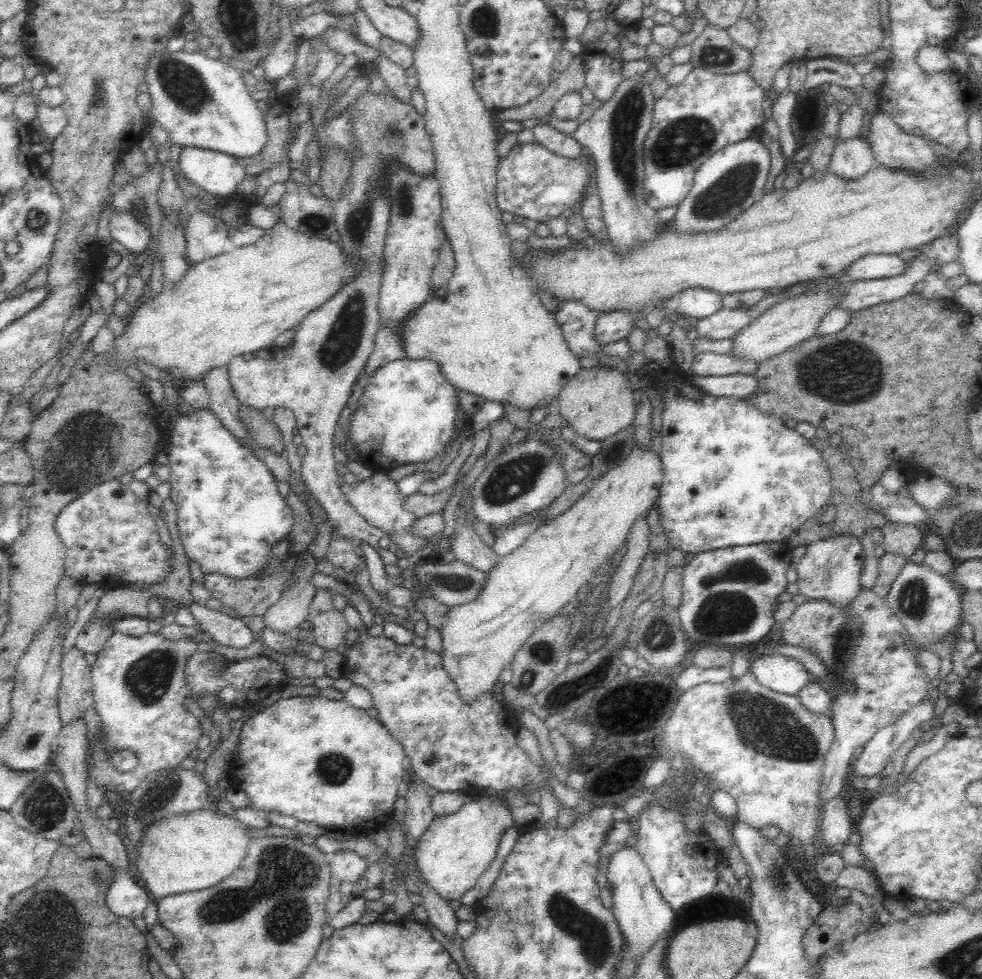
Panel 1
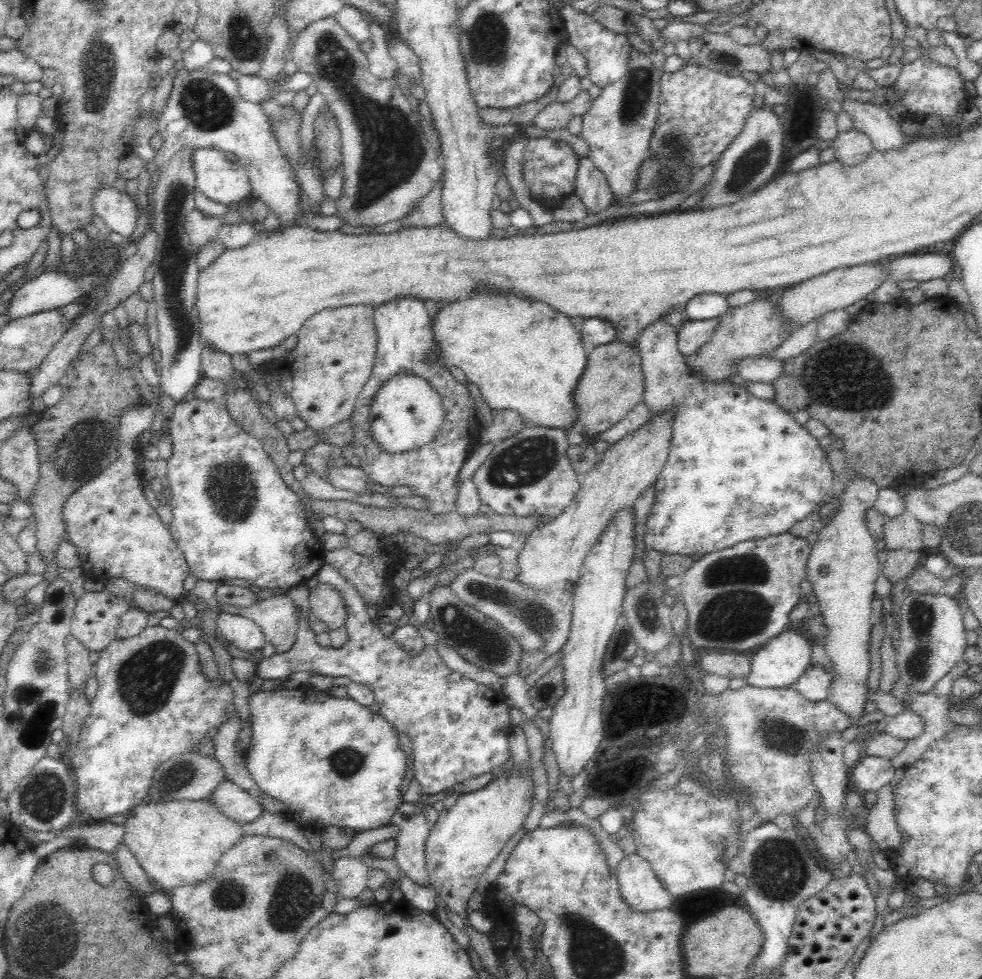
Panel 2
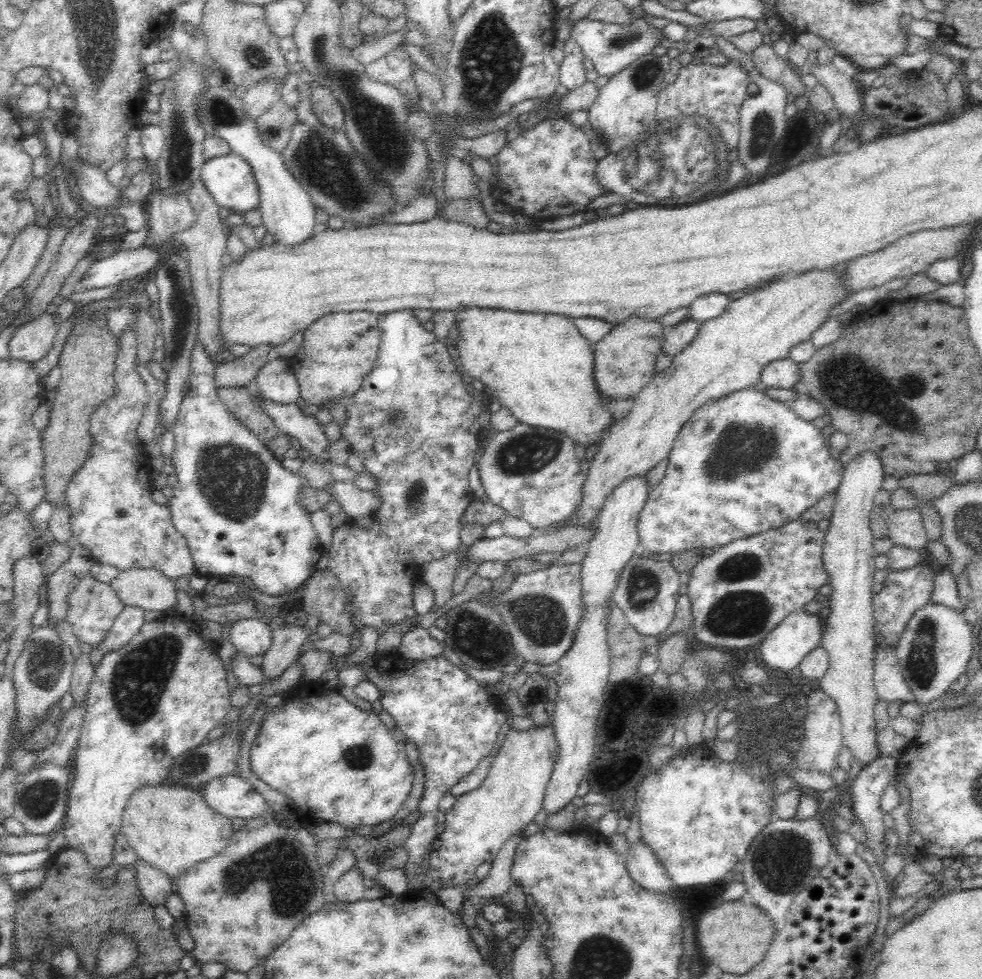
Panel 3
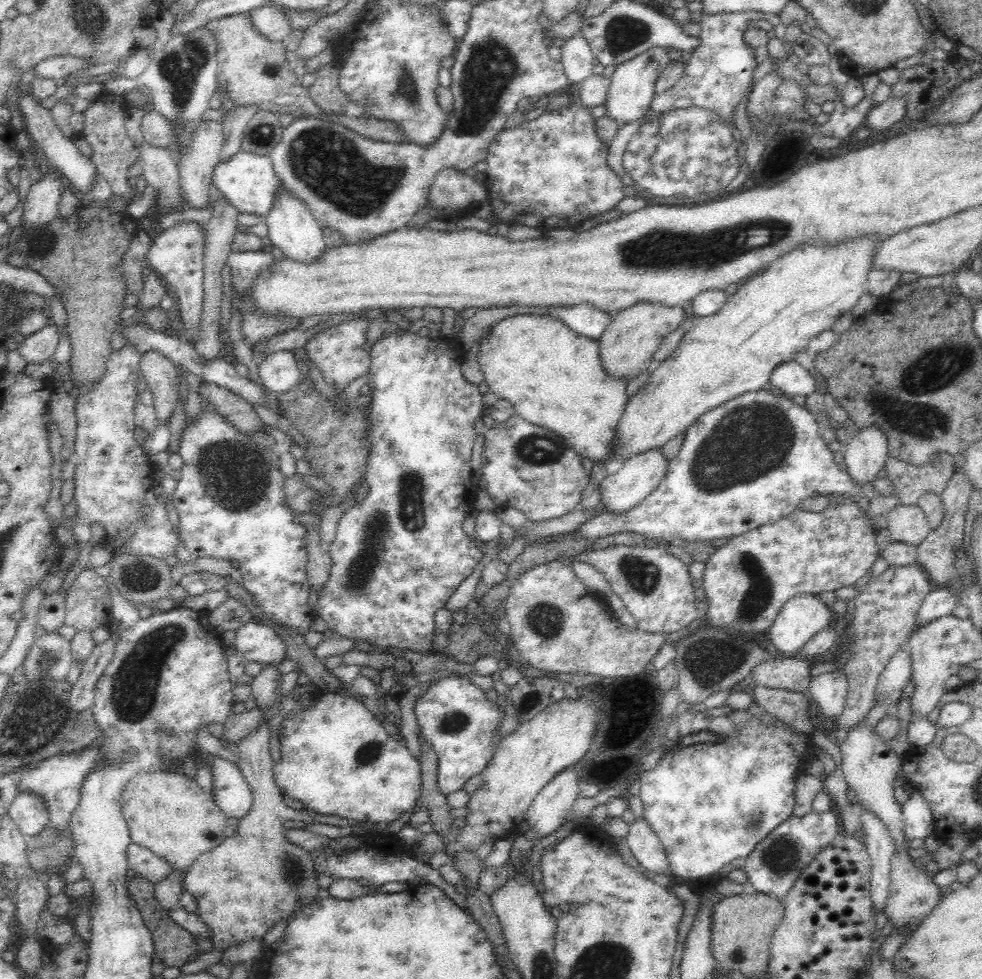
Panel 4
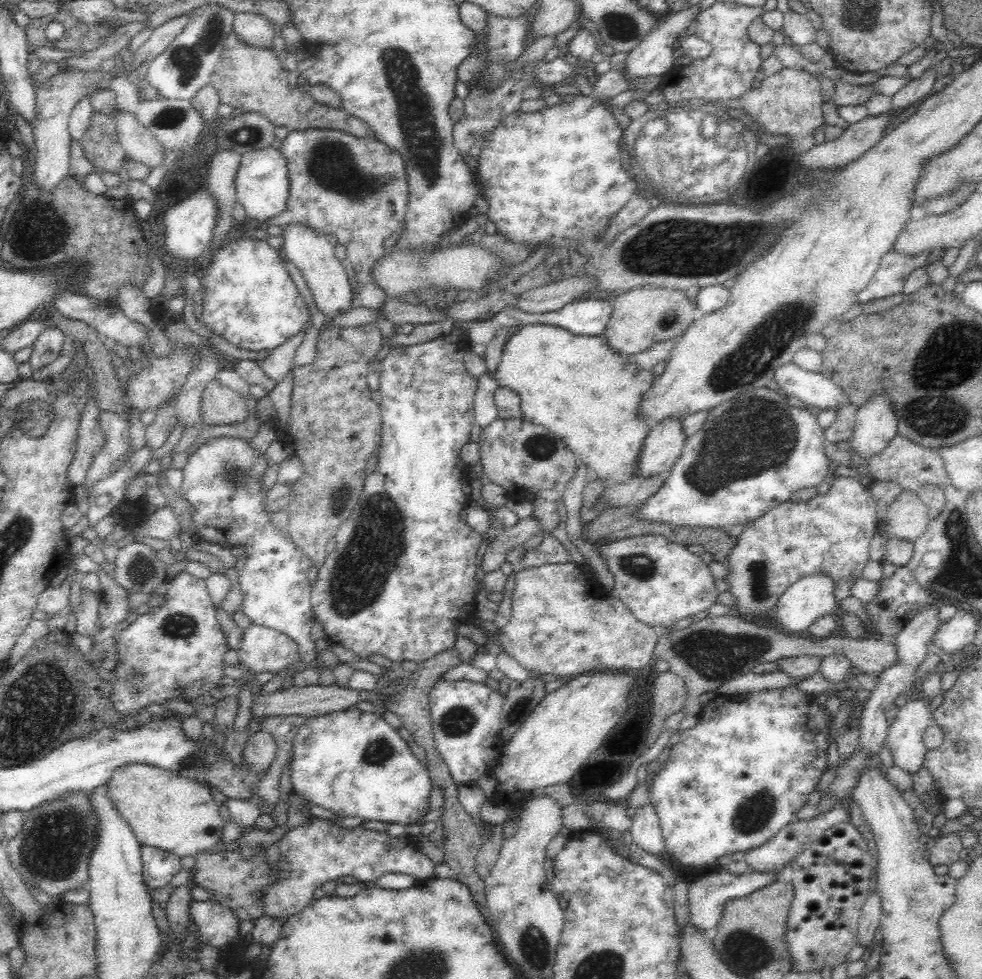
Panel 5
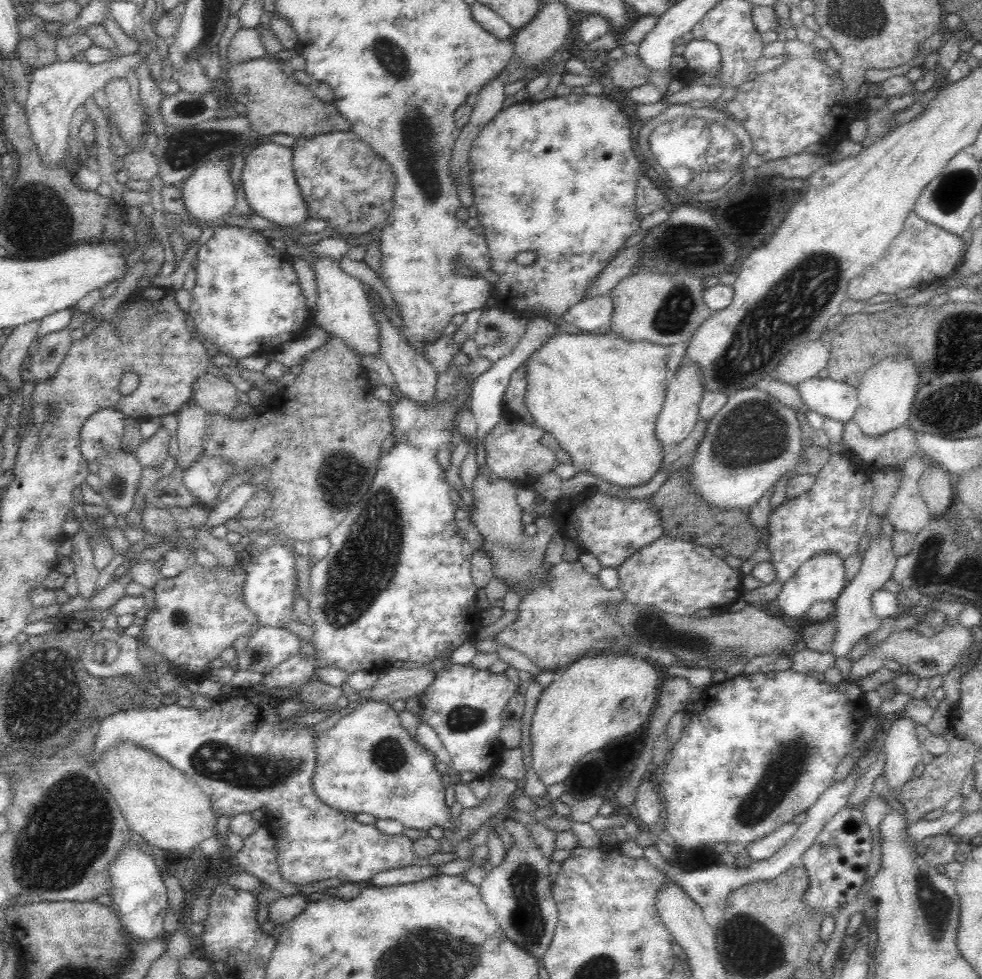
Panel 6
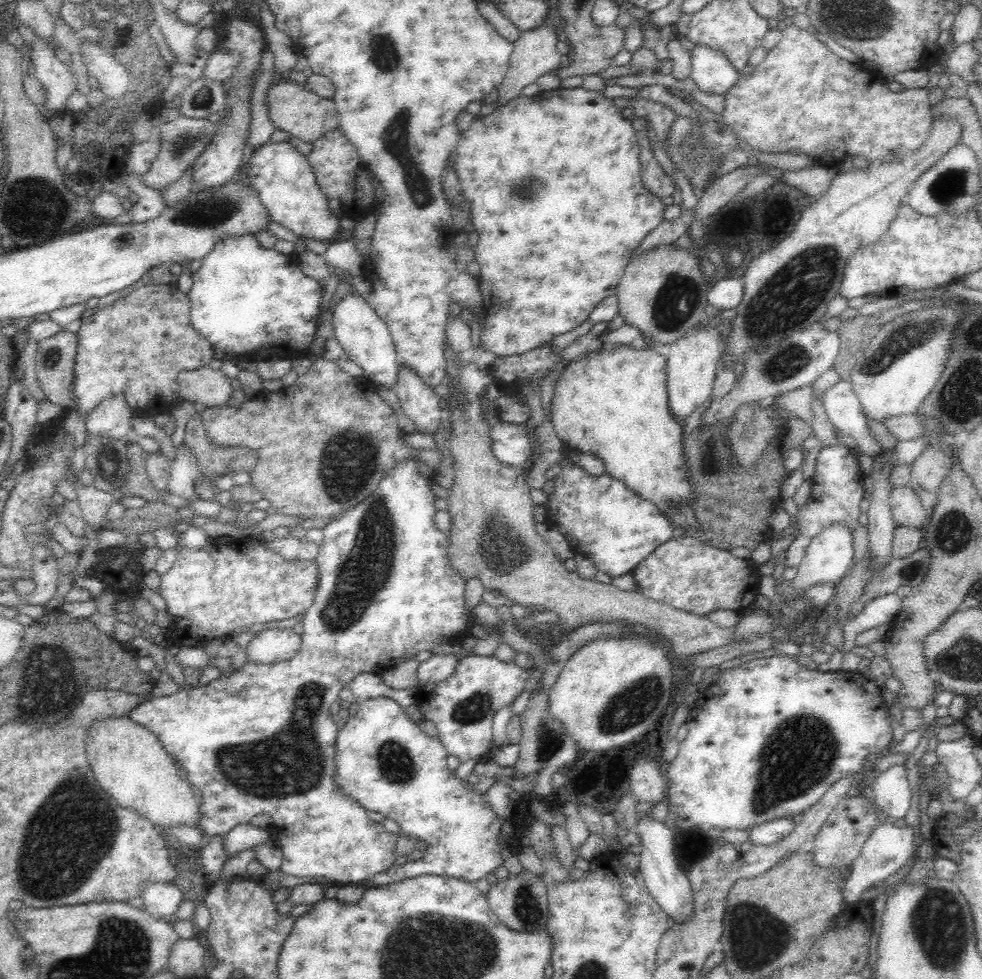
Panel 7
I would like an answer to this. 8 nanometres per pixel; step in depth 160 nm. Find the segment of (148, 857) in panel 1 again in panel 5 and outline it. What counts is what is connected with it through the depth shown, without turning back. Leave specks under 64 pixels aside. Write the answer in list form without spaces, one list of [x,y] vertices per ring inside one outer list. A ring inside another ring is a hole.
[[[147,764],[124,765],[114,771],[106,783],[108,794],[120,817],[130,826],[140,844],[169,851],[180,858],[208,853],[223,840],[224,820],[218,812],[218,803],[212,799],[208,787],[191,778],[181,777],[170,769],[161,769]]]

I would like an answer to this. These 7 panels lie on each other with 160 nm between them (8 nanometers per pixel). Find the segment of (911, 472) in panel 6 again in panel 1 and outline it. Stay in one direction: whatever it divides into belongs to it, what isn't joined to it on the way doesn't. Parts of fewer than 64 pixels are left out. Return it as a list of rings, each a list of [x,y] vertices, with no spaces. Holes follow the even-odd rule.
[[[886,522],[881,527],[881,531],[883,539],[880,544],[886,549],[886,553],[902,555],[908,560],[922,547],[922,532],[916,525]]]

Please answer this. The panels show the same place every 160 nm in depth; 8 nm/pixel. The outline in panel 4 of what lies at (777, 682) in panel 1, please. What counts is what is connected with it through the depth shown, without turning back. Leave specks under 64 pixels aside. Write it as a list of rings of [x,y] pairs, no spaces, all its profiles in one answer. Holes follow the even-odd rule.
[[[803,594],[792,597],[780,610],[774,624],[769,628],[770,640],[782,657],[798,657],[802,647],[814,635],[821,630],[828,628],[828,625],[835,618],[831,608],[820,601],[819,595]]]

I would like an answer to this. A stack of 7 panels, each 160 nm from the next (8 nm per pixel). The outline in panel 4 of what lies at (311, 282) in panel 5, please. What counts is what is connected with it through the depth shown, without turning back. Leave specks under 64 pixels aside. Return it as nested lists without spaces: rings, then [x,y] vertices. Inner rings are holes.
[[[284,186],[278,188],[268,214],[264,216],[267,224],[268,236],[272,246],[278,246],[285,256],[298,262],[312,262],[322,256],[328,241],[322,235],[322,227],[314,218],[310,209],[299,199],[286,190]]]

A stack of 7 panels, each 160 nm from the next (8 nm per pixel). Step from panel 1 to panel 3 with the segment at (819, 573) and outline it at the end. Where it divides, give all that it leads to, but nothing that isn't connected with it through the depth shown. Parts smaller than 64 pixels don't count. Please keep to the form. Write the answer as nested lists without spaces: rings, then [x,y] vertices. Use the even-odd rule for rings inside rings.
[[[866,451],[853,458],[842,468],[843,478],[839,488],[835,491],[835,504],[833,512],[829,517],[828,530],[824,534],[824,548],[822,548],[822,565],[828,575],[826,585],[830,587],[830,594],[825,603],[830,609],[827,620],[824,620],[820,647],[826,650],[829,656],[829,667],[826,674],[819,680],[818,686],[828,697],[836,701],[838,714],[841,720],[841,729],[845,746],[850,748],[854,759],[858,760],[862,766],[868,762],[880,758],[880,749],[876,745],[876,730],[874,729],[874,704],[876,704],[877,694],[873,681],[875,656],[875,619],[872,606],[872,585],[874,572],[877,570],[874,565],[876,552],[874,551],[874,540],[871,529],[871,510],[875,506],[876,498],[882,489],[884,472],[882,463],[878,455],[872,451]]]

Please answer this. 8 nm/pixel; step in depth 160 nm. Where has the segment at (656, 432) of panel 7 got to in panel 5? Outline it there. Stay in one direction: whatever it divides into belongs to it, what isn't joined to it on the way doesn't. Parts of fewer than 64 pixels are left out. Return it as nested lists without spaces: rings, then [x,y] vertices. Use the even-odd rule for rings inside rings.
[[[524,324],[510,336],[504,346],[496,371],[492,373],[498,388],[510,388],[520,396],[521,415],[525,420],[545,426],[561,438],[576,454],[580,464],[586,464],[591,477],[614,478],[624,483],[635,476],[636,460],[650,428],[639,412],[644,392],[651,388],[651,371],[656,364],[668,360],[677,339],[656,342],[645,352],[625,356],[617,354],[603,335],[578,336],[569,330],[548,324]]]

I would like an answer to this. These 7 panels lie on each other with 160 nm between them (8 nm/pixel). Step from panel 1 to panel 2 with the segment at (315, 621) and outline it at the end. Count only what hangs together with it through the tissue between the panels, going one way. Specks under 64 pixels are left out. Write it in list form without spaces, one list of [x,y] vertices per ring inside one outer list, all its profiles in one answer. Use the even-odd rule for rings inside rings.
[[[311,582],[309,592],[311,611],[328,633],[345,627],[346,607],[342,595],[328,583]]]

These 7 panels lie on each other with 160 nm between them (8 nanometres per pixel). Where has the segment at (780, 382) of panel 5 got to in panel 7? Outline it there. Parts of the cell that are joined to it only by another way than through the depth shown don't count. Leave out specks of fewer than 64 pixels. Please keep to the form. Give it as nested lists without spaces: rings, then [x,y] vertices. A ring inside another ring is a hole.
[[[840,380],[834,387],[826,388],[817,402],[837,430],[849,434],[859,450],[871,457],[880,455],[882,445],[872,437],[867,419],[851,382]]]

